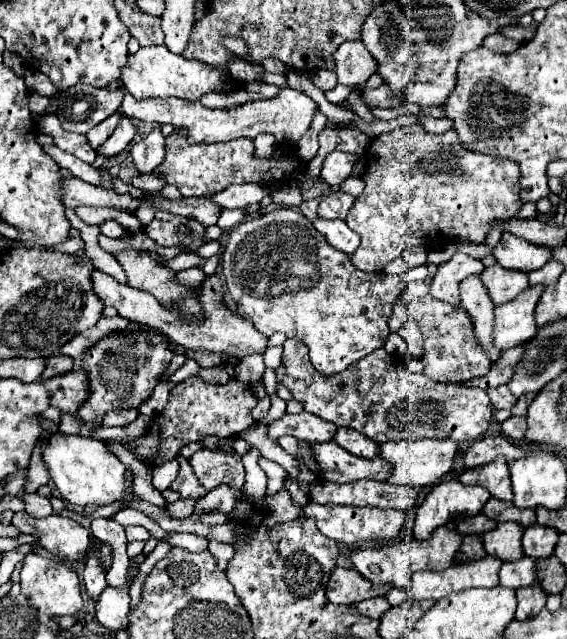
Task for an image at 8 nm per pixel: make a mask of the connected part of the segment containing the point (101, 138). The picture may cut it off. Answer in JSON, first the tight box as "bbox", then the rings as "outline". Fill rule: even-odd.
{"bbox":[87,112,123,148],"outline":[[[117,112],[115,116],[109,116],[107,120],[103,120],[101,124],[97,124],[95,128],[91,128],[91,132],[87,132],[87,140],[93,148],[101,146],[113,132],[113,128],[119,124],[119,120],[123,118],[123,112]]]}

